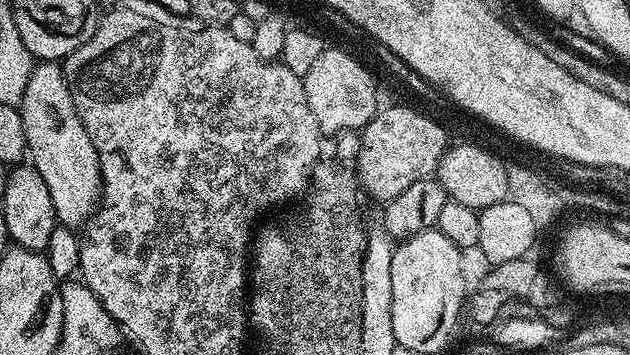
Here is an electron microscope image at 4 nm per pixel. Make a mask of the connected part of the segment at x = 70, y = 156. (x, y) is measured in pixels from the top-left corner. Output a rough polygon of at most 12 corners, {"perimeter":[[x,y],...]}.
{"perimeter":[[39,61],[20,113],[55,219],[99,205],[96,148],[65,69]]}

